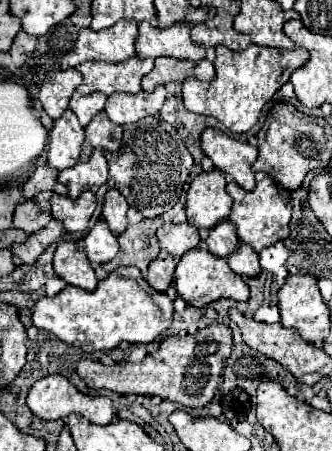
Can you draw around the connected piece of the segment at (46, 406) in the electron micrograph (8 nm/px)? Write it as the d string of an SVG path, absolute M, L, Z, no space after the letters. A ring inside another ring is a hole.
M52 374L52 376L44 376L40 380L36 380L30 388L30 394L26 398L28 408L42 420L58 420L58 418L66 418L68 414L76 412L82 414L86 420L90 420L92 424L110 424L114 420L114 406L112 400L106 396L90 396L80 392L66 376L62 374Z

